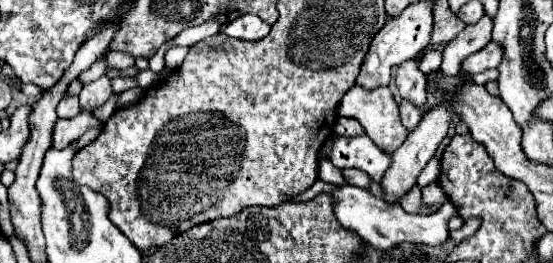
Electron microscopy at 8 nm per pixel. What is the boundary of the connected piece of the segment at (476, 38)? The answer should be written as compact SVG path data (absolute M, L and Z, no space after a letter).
M483 16L477 24L467 26L459 36L455 36L443 50L443 64L439 72L443 76L457 76L461 72L461 64L467 56L475 54L483 46L491 42L491 18Z

